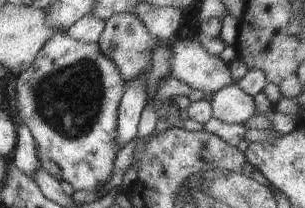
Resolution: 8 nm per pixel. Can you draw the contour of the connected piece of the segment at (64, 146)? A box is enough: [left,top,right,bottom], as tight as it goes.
[17,33,126,190]

